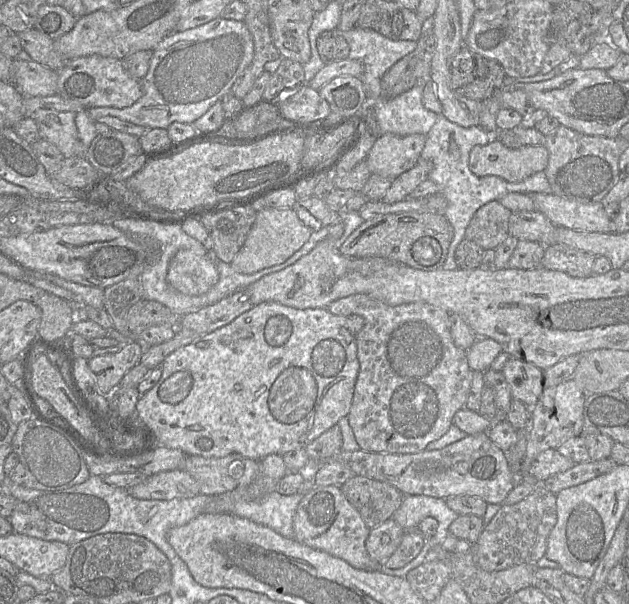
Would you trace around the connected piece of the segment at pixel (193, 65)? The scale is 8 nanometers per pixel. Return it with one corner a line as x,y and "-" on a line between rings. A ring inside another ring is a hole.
217,17
210,22
193,29
175,31
166,36
153,50
149,70
142,79
142,97
132,106
126,108
94,107
90,112
76,112
75,124
80,141
88,147
97,135
95,121
104,116
147,128
168,129
173,122
193,124
224,94
230,91
236,79
251,64
254,56
254,42
244,21

